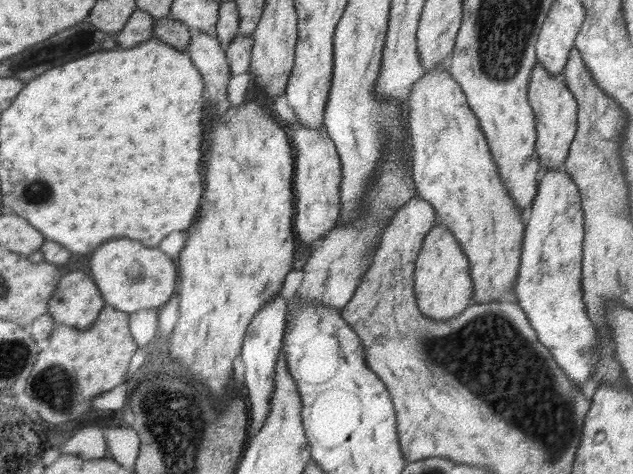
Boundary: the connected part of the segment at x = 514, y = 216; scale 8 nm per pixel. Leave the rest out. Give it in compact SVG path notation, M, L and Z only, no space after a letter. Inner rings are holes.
M443 64L423 72L423 76L413 85L409 106L408 136L412 146L414 193L433 205L439 222L453 233L466 254L473 281L473 303L487 304L511 298L518 277L521 240L526 225L521 219L522 210L514 205L501 180L479 119L469 108L461 87Z

